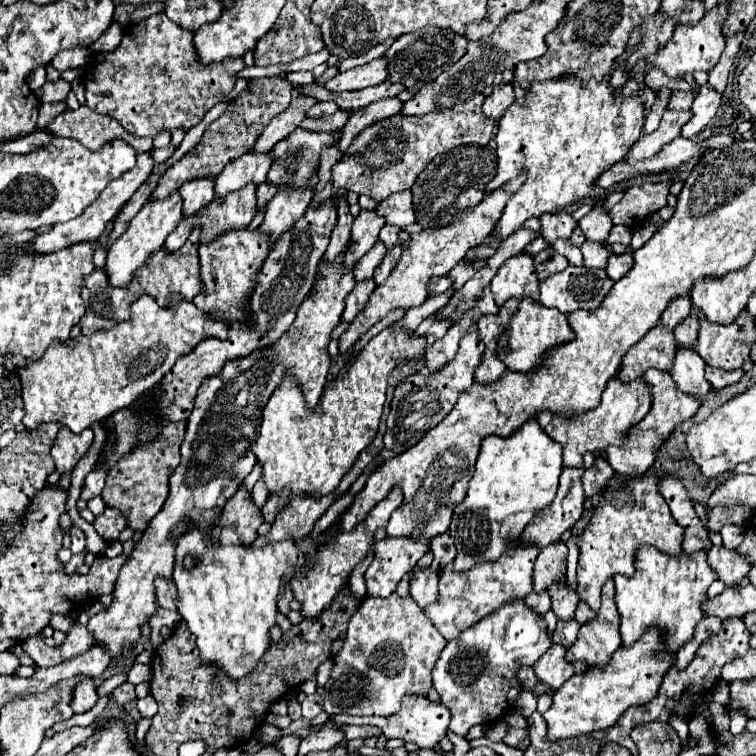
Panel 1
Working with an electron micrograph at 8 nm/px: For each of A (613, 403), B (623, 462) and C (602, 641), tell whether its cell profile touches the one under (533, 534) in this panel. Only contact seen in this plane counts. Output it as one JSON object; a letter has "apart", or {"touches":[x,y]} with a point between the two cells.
{"A":{"touches":[572,467]},"B":"apart","C":"apart"}

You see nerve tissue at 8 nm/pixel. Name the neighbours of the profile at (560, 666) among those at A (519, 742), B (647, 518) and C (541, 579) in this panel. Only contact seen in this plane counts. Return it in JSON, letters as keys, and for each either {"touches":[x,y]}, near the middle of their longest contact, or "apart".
{"A":"apart","B":"apart","C":"apart"}

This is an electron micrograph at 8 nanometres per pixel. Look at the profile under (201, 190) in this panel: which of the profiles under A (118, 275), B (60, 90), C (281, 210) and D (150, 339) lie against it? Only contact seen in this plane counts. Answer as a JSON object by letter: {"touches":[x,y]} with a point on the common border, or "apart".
{"A":{"touches":[181,204]},"B":"apart","C":"apart","D":"apart"}

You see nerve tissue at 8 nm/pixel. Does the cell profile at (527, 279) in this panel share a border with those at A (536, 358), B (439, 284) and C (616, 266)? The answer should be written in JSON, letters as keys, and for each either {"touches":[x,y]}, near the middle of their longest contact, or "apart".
{"A":{"touches":[531,298]},"B":"apart","C":"apart"}

